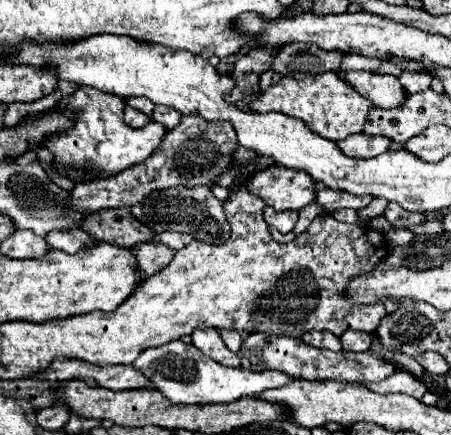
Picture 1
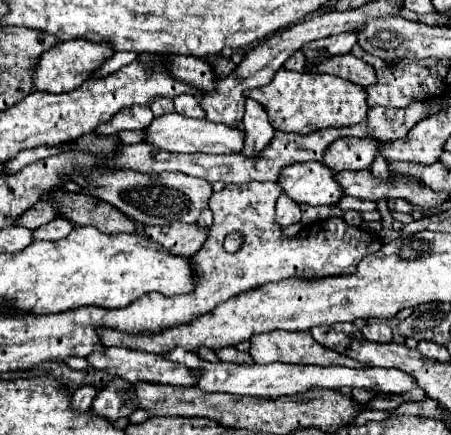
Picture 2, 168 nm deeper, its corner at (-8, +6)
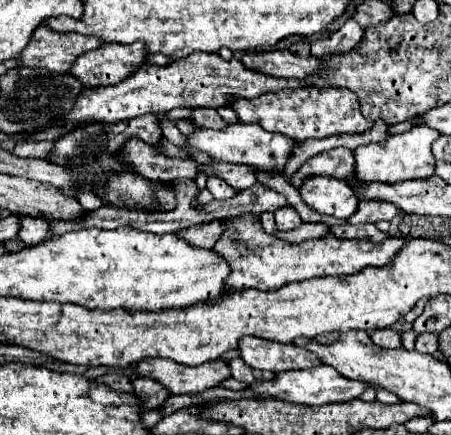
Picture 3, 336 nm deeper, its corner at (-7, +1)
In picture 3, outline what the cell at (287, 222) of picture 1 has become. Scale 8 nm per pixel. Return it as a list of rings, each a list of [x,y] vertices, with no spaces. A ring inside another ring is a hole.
[[[285,206],[283,210],[275,210],[275,222],[277,222],[279,230],[293,230],[293,228],[303,224],[301,216],[291,206]]]

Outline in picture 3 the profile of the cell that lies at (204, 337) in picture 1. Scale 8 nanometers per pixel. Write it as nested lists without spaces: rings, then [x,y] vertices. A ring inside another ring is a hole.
[[[233,358],[233,360],[229,360],[227,364],[229,364],[229,368],[231,368],[231,376],[233,376],[235,380],[245,382],[245,384],[251,384],[251,382],[259,380],[259,376],[255,378],[253,368],[249,368],[241,358]]]

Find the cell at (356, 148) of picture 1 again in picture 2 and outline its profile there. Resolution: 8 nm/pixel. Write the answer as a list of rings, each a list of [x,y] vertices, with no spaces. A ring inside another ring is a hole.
[[[344,137],[334,141],[326,151],[324,151],[324,165],[332,169],[334,173],[340,173],[344,169],[368,169],[378,155],[378,141],[364,141],[356,137]]]

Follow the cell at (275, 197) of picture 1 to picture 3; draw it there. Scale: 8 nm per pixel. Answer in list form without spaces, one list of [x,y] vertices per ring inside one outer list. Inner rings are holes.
[[[327,176],[307,178],[307,182],[299,186],[299,194],[309,208],[335,218],[349,218],[359,204],[357,196],[345,180]]]

